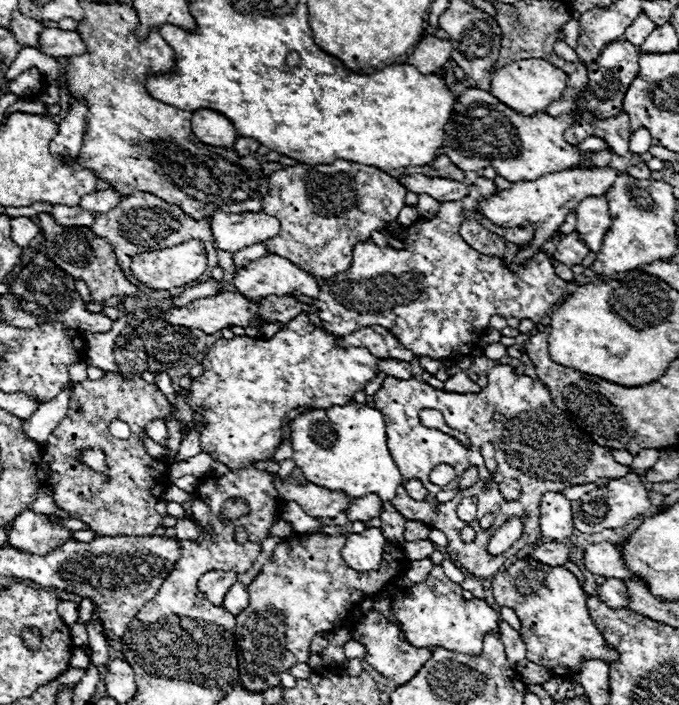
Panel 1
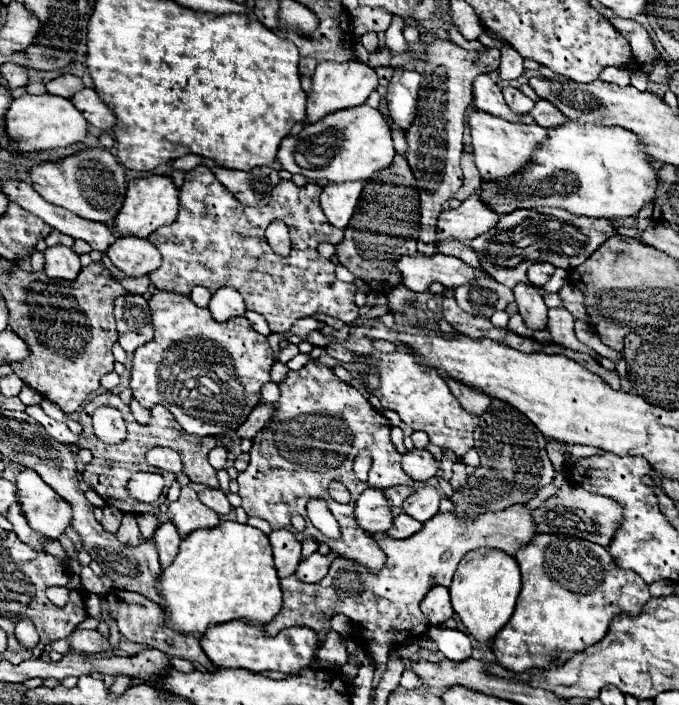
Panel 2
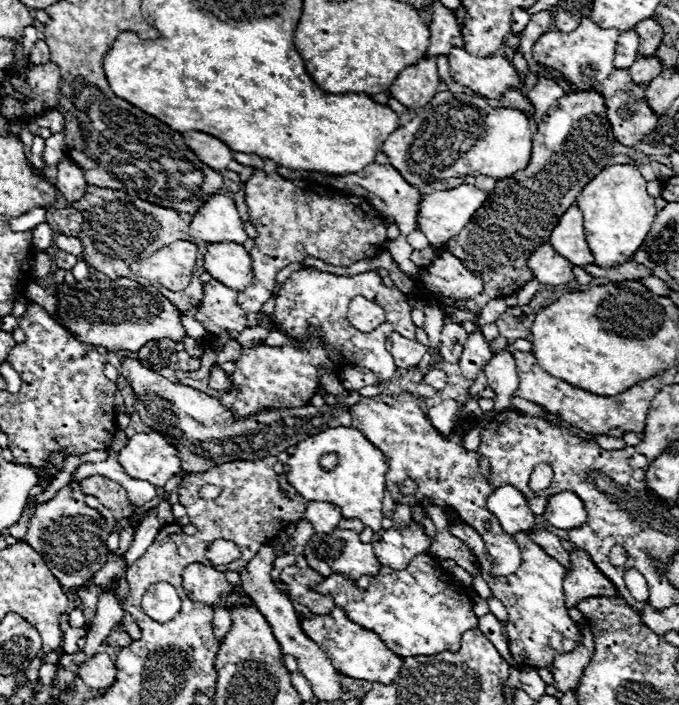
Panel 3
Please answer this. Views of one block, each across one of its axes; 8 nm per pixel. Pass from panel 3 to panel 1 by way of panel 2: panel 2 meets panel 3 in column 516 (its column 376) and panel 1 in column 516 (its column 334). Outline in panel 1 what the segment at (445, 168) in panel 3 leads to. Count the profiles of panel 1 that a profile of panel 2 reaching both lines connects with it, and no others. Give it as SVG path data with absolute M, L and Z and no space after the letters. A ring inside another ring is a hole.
M470 86L458 94L454 102L452 116L444 126L446 136L440 154L448 156L450 162L464 172L476 172L492 166L496 174L508 182L536 180L544 174L570 170L580 164L580 150L564 140L568 126L572 126L572 118L568 114L550 118L542 112L522 118L522 114L498 102L498 98L494 98L488 90Z

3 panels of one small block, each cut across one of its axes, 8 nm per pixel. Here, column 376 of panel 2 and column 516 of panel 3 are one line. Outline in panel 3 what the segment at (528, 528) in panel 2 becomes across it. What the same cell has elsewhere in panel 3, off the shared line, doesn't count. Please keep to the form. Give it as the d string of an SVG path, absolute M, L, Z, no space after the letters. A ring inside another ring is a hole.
M518 532L512 538L522 554L520 568L506 578L492 576L488 568L480 568L480 574L488 582L494 598L498 598L508 612L508 620L504 628L512 658L518 664L548 668L554 656L572 652L582 640L582 634L568 616L568 608L566 608L566 598L562 588L566 570L554 558L550 558L538 544L530 542L526 534Z

